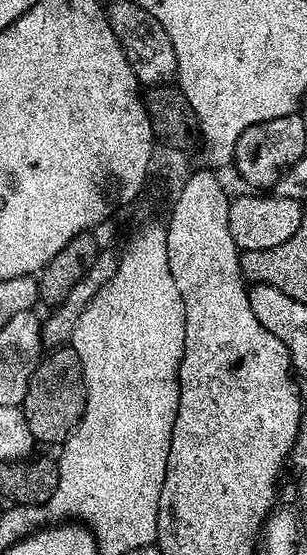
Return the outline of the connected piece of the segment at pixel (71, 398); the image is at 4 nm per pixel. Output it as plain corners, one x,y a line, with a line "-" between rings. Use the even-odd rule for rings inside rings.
69,345
53,348
39,362
38,368
28,381
28,393
24,393
21,405
22,416
28,421
35,440
39,444
61,444
70,432
78,426
86,408
86,387
82,384
82,366
80,357
-
50,355
50,356
49,356

